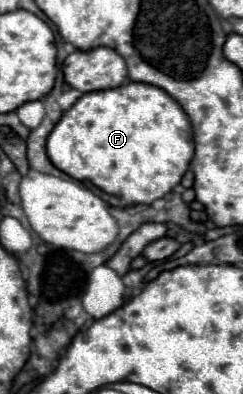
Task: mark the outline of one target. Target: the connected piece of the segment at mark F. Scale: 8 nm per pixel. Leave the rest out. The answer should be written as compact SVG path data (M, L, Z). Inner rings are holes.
M129 82L113 90L83 94L47 138L47 156L79 182L91 182L115 198L111 206L153 204L183 178L193 158L193 130L183 108L161 88Z

